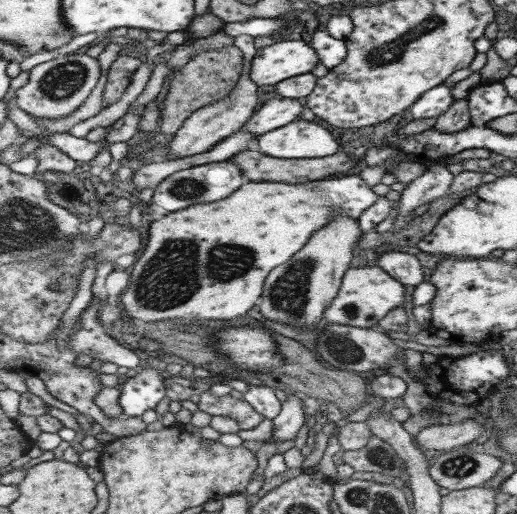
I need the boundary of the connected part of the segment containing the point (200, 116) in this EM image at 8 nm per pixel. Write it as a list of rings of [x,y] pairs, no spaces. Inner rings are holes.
[[[238,35],[233,38],[233,43],[244,54],[242,73],[237,85],[218,102],[205,105],[201,109],[194,111],[188,119],[185,120],[183,125],[178,129],[174,139],[166,145],[167,153],[163,162],[173,161],[184,157],[190,157],[211,151],[211,147],[215,147],[220,141],[227,139],[232,133],[241,129],[246,122],[251,119],[255,114],[254,108],[256,107],[259,86],[250,80],[251,61],[256,54],[254,37],[252,35]]]

